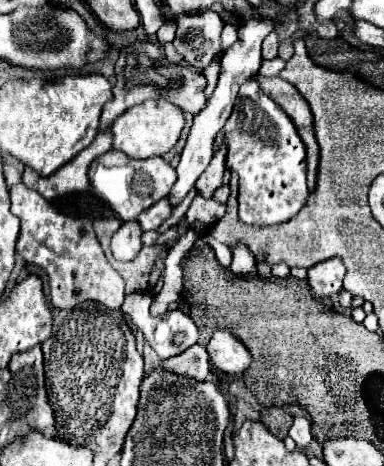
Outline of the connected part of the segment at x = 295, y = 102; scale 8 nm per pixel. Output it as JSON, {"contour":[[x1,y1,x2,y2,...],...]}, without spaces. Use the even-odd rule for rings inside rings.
{"contour":[[256,76,260,88,276,102,280,108,292,118,304,146,306,146,306,178,308,178,308,188,314,188,316,184,316,168,318,168,318,144,314,138,314,124,312,124,312,112,308,102,296,92,296,88,286,82,276,78,262,78]]}

